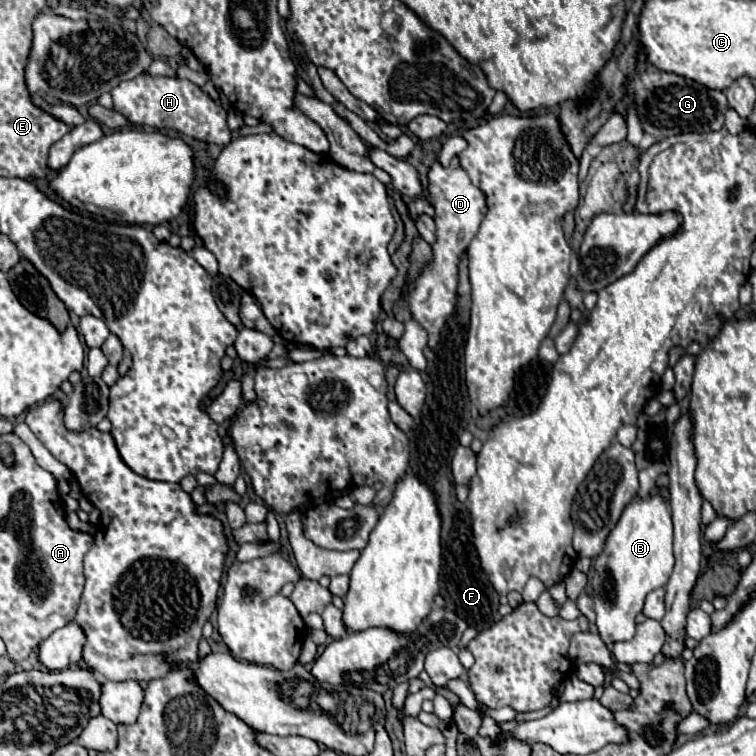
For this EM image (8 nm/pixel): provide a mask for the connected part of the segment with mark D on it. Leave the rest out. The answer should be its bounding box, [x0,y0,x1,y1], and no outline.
[409,158,485,348]

